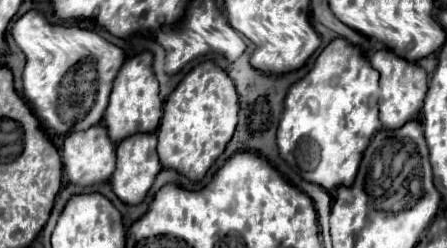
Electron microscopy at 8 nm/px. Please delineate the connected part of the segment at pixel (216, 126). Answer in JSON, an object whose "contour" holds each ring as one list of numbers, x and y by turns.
{"contour":[[212,61,196,65,164,103,158,135,158,155,164,169,174,169,190,181,200,181,230,143,238,123,238,93,232,79]]}

